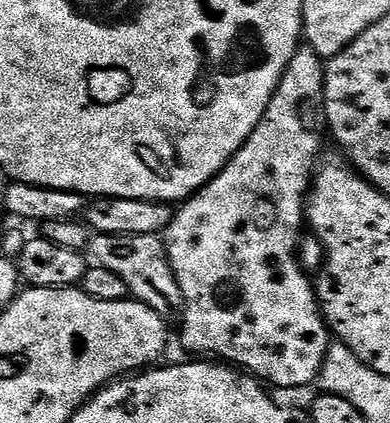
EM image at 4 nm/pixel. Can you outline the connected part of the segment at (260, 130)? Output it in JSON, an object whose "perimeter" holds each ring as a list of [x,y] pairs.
{"perimeter":[[[301,47],[298,48],[292,63],[289,64],[289,70],[281,78],[281,86],[273,96],[264,119],[257,125],[257,129],[249,137],[244,148],[240,149],[232,161],[204,189],[193,194],[174,212],[173,222],[169,224],[169,228],[163,234],[165,250],[169,252],[169,262],[181,288],[183,314],[185,313],[185,326],[181,329],[181,341],[193,352],[190,354],[213,355],[209,353],[218,353],[221,356],[218,358],[222,362],[232,363],[234,366],[248,371],[262,382],[268,383],[270,386],[272,386],[271,384],[278,385],[281,389],[301,389],[304,385],[311,384],[313,380],[316,382],[320,378],[325,358],[329,356],[331,348],[331,330],[326,325],[321,311],[318,290],[315,285],[313,289],[308,275],[301,270],[301,265],[297,262],[297,244],[301,241],[301,224],[304,226],[307,221],[307,198],[310,196],[311,182],[314,180],[315,170],[318,168],[317,156],[321,153],[321,140],[324,137],[327,137],[325,65],[321,56],[313,49]]]}

